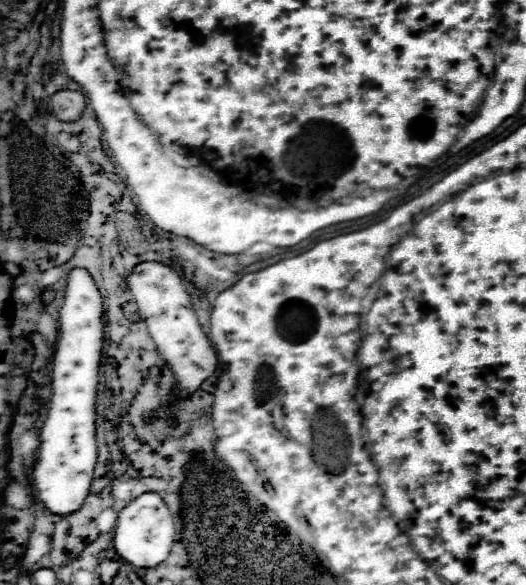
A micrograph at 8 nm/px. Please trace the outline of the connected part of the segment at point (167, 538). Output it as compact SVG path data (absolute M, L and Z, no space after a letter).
M145 492L119 512L115 538L113 538L115 550L123 560L131 562L135 568L157 566L171 552L171 546L175 540L173 538L175 531L170 530L171 526L172 515L165 502L161 500L161 496L157 492Z

